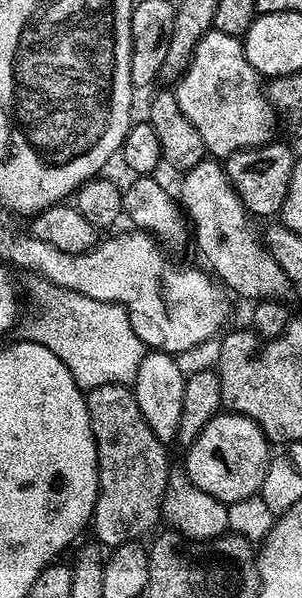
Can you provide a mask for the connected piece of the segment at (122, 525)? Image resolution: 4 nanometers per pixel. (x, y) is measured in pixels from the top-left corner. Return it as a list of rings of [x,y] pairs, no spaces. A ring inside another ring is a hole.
[[[109,383],[91,387],[85,392],[86,408],[92,425],[92,433],[98,450],[98,500],[92,516],[92,531],[103,548],[113,549],[141,540],[158,521],[163,518],[162,502],[165,499],[166,486],[169,483],[171,460],[166,460],[167,444],[162,443],[152,433],[150,423],[140,413],[137,394],[127,384]]]

